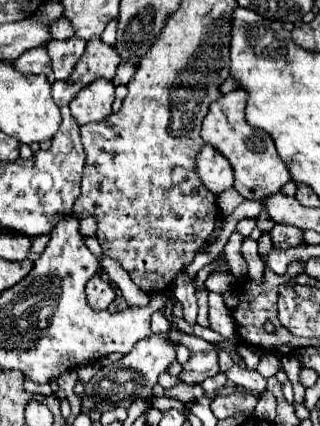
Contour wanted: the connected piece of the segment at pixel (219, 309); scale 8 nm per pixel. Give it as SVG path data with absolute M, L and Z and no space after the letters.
M209 292L209 322L211 322L211 330L219 332L225 338L235 336L235 324L233 318L229 316L229 308L223 302L223 296L219 292Z

